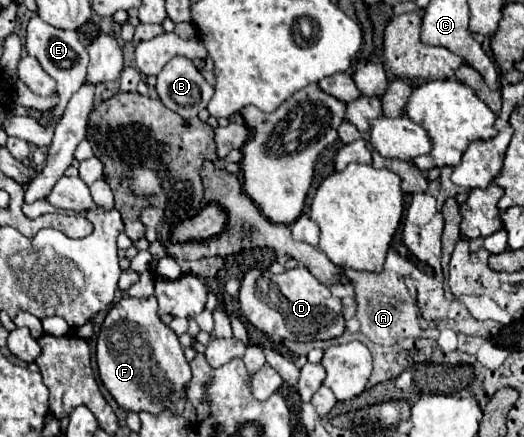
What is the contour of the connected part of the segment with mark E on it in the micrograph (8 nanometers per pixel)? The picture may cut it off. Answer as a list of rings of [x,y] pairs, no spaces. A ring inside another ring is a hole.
[[[34,16],[28,22],[28,30],[26,30],[26,50],[30,56],[38,58],[38,62],[42,64],[42,68],[56,80],[58,84],[58,94],[60,94],[60,102],[58,102],[53,111],[53,126],[56,126],[62,118],[67,107],[70,96],[84,84],[86,78],[86,68],[88,68],[88,52],[84,48],[84,44],[78,40],[78,34],[72,30],[58,30],[50,24],[46,24],[42,18]]]

